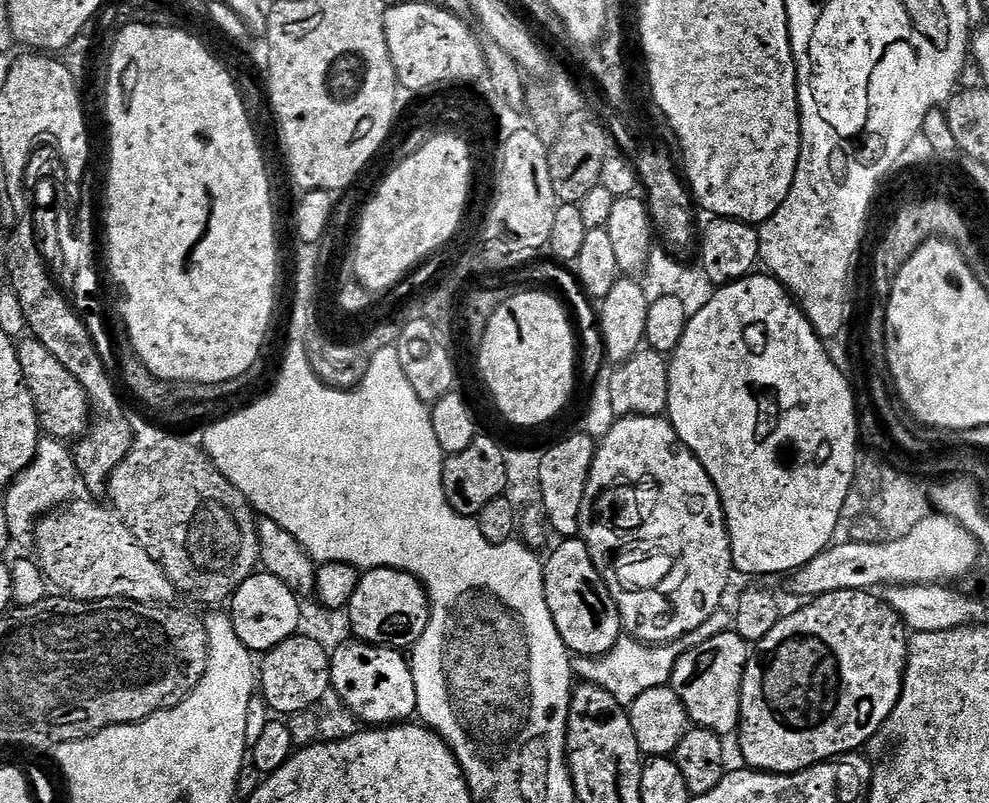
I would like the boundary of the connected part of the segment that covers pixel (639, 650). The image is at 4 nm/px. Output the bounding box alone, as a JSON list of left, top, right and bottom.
[583,638,678,702]

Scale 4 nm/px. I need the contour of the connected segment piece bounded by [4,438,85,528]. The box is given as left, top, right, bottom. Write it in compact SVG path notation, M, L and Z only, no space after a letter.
M54 438L41 439L30 467L9 485L5 493L4 510L15 527L35 525L51 510L73 503L81 497L79 494L85 484L84 476L75 455L71 455L67 448L65 443Z

